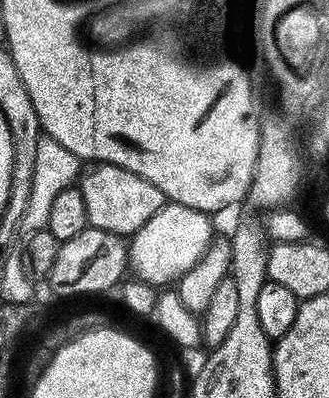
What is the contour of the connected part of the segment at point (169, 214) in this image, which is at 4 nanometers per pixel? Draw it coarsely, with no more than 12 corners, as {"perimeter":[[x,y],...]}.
{"perimeter":[[167,201],[129,239],[129,269],[177,283],[211,246],[209,213]]}

